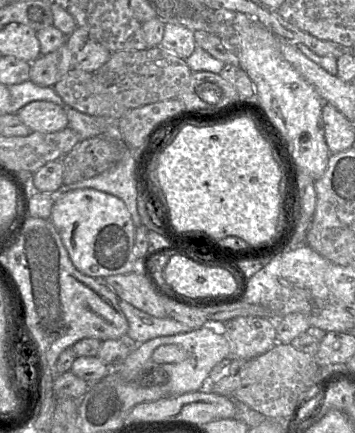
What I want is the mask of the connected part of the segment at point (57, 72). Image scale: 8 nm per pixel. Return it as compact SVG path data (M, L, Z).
M66 43L57 50L40 55L31 63L29 80L33 83L53 87L72 69L72 56Z

